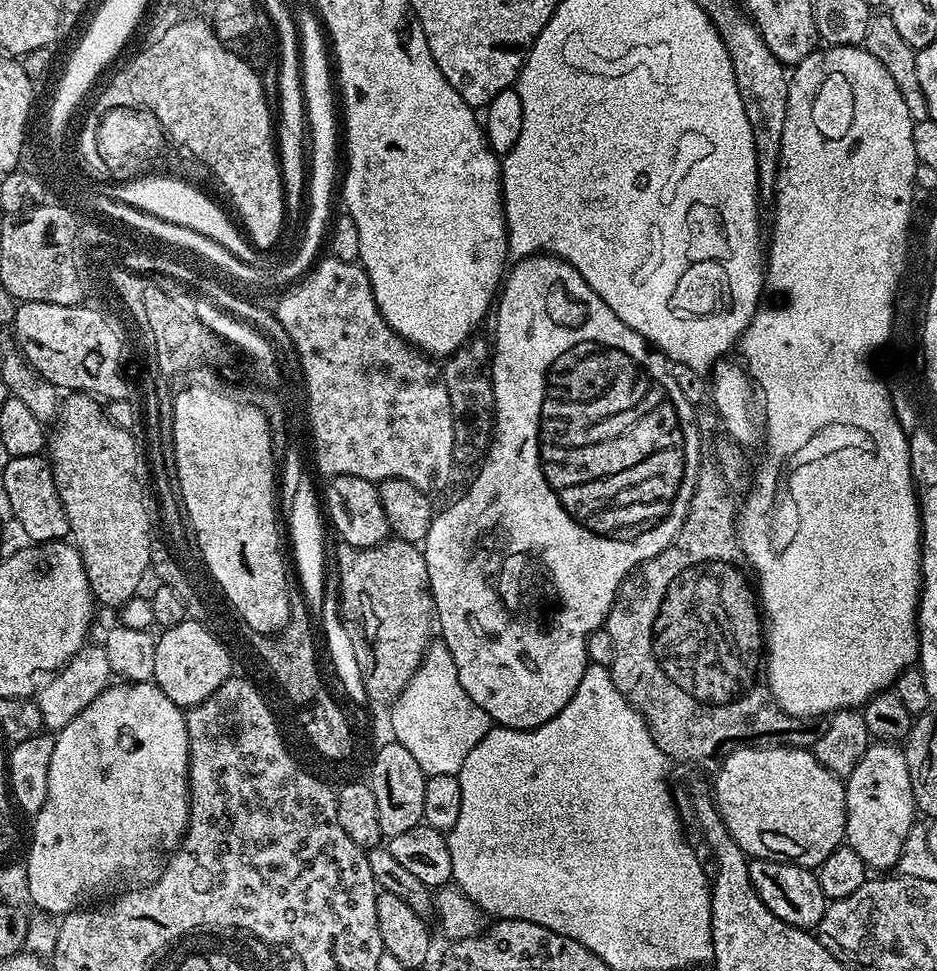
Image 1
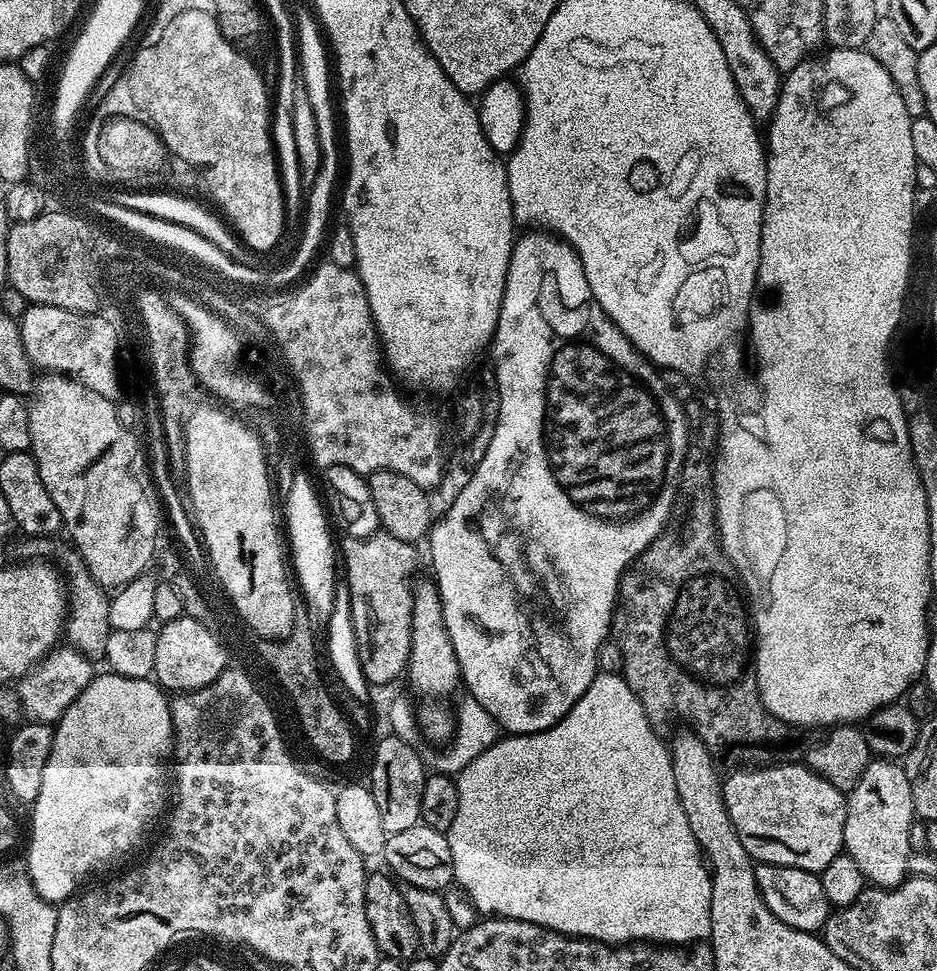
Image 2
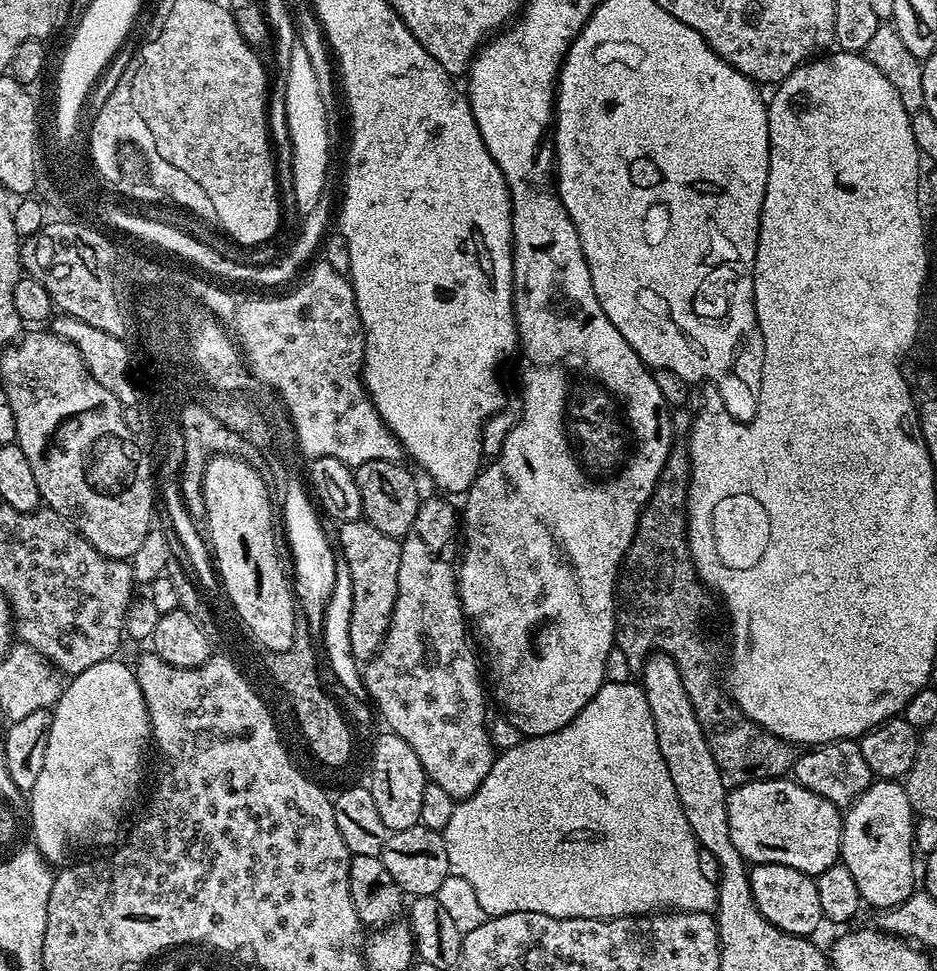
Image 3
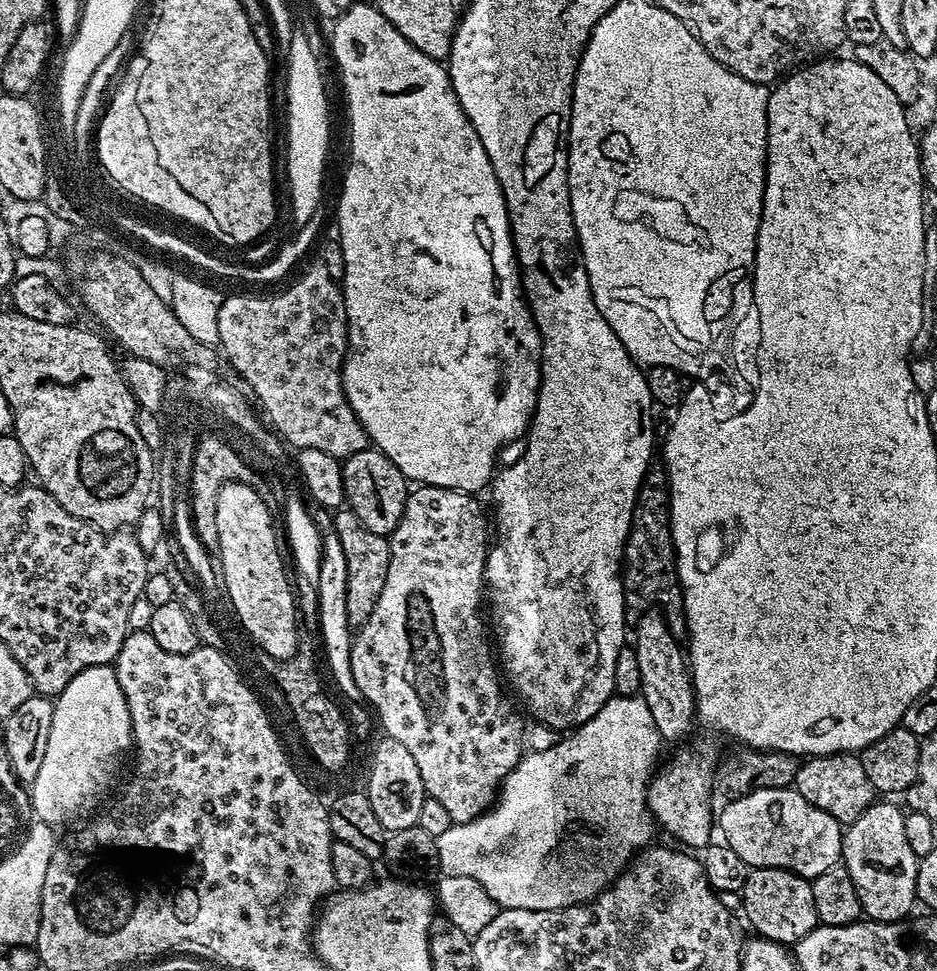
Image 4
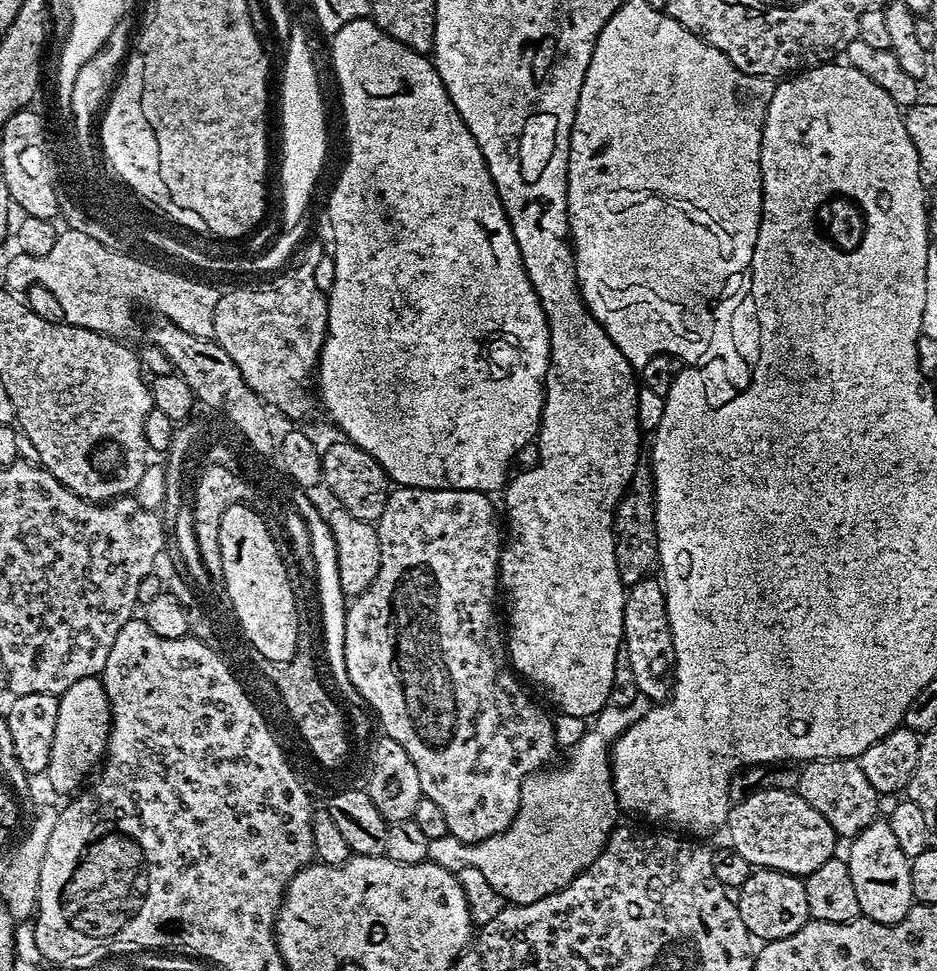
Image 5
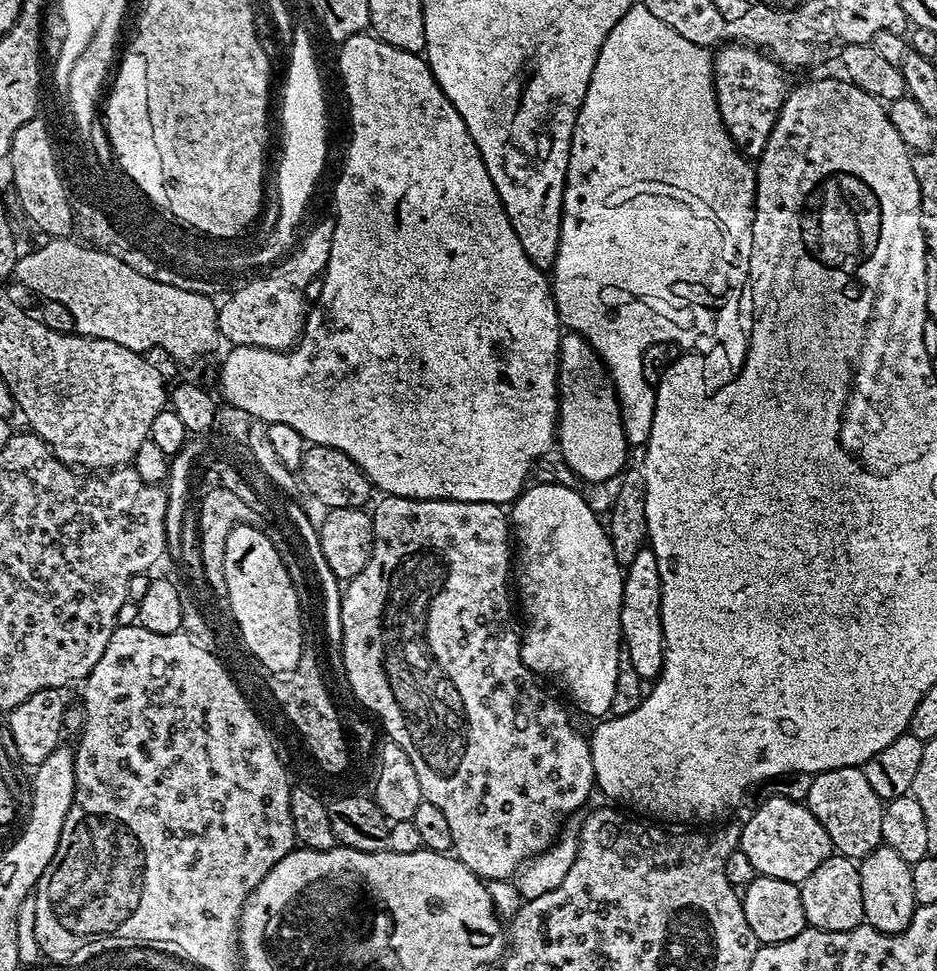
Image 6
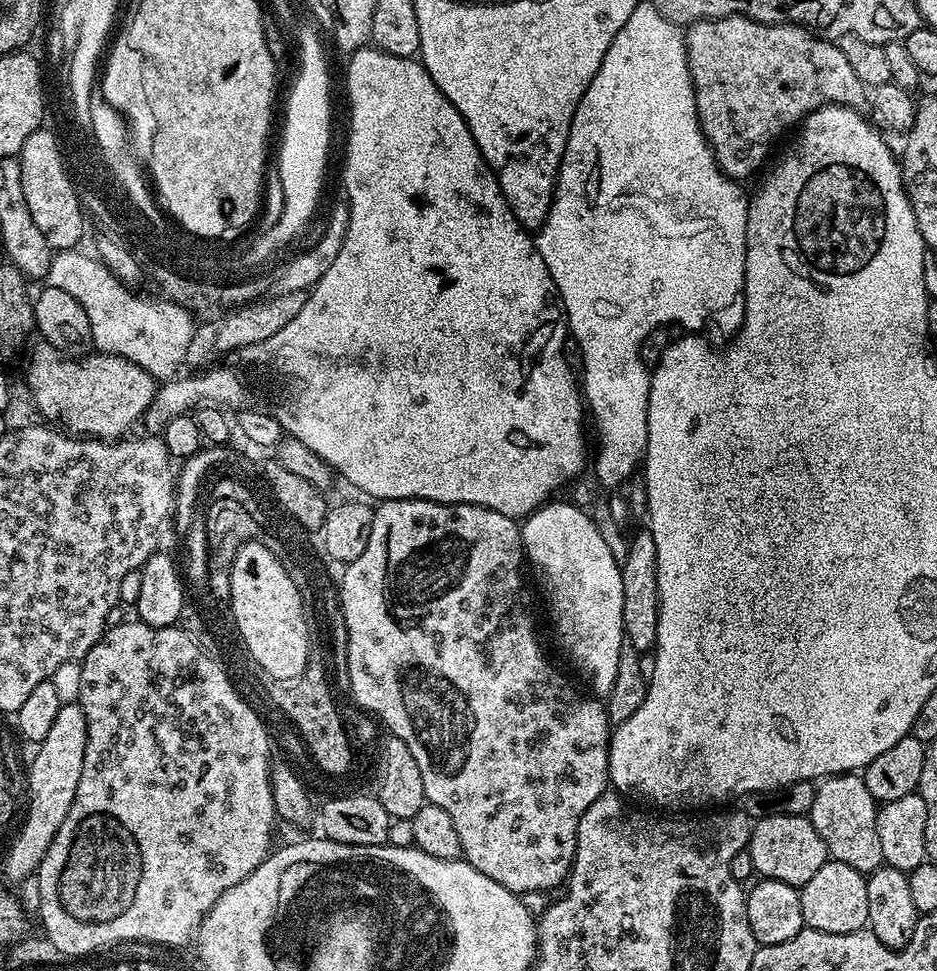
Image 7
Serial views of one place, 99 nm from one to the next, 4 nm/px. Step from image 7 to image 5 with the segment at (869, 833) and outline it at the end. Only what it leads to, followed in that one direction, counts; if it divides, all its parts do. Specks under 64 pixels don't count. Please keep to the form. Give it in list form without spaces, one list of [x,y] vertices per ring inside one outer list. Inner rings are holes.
[[[859,759],[850,760],[810,760],[799,769],[798,791],[826,822],[835,830],[837,837],[855,838],[860,832],[877,823],[881,797],[870,786],[866,774],[862,774]]]

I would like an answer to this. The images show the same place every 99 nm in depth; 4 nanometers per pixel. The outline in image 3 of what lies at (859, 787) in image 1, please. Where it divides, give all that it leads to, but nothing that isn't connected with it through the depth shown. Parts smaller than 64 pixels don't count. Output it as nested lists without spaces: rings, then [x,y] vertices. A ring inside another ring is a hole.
[[[877,779],[859,796],[843,813],[840,829],[840,860],[854,874],[854,882],[858,882],[858,894],[865,905],[875,910],[897,908],[906,898],[910,898],[918,884],[918,872],[912,869],[914,857],[914,841],[912,830],[914,813],[903,783],[895,780]]]

